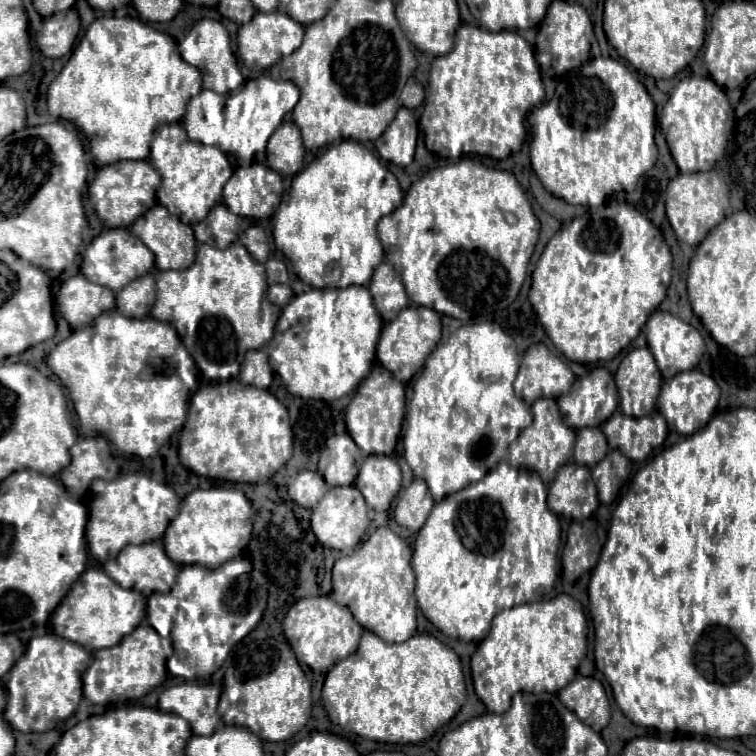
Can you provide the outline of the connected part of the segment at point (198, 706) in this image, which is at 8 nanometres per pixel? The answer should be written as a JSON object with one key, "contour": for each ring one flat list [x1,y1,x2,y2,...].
{"contour":[[175,685,161,693,159,709,189,721,195,735,211,735,219,723,219,685]]}

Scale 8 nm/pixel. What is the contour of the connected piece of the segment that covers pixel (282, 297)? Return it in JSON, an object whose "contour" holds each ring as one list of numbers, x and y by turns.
{"contour":[[271,285,269,293,267,293,267,297,271,299,271,303,275,303,279,307,285,307,289,303,291,295,293,295,293,291,291,291,289,285]]}

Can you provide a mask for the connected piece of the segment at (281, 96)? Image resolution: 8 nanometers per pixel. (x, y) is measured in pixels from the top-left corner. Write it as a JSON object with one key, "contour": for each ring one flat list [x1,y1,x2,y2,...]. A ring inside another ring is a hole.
{"contour":[[259,75,255,79,249,79,233,97,229,95,223,99,219,93,203,89,189,101,183,125,191,141,215,145,221,151,237,155,243,161,253,161,255,155,265,151,267,139,281,125,283,117,293,111,297,101,299,89,295,87,295,83,275,81,269,75]]}

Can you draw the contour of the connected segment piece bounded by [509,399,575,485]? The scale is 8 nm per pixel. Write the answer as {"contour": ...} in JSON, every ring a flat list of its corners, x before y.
{"contour":[[539,399,532,403,531,427,527,427,523,433,509,446,509,463,515,467,527,467,529,471,539,473,545,485,549,485,555,479,557,469,567,463,571,457,571,447,575,445,575,429,569,429,563,423,563,417,559,415,555,399]]}

